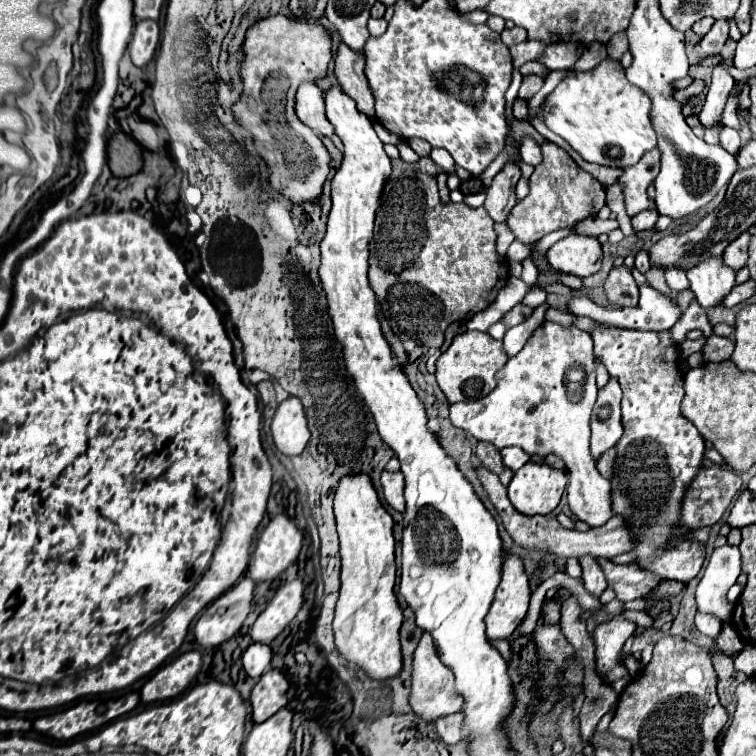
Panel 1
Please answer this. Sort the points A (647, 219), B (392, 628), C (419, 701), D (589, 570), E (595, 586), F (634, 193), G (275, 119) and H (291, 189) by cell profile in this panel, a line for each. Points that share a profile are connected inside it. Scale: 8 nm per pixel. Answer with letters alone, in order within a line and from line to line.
A
B
C
D E
F
G H

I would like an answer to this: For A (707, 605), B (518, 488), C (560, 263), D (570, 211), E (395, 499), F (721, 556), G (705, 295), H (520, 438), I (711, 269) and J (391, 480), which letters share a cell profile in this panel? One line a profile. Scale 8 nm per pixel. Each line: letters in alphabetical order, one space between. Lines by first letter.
A F
B
C
D
E J
G I
H

